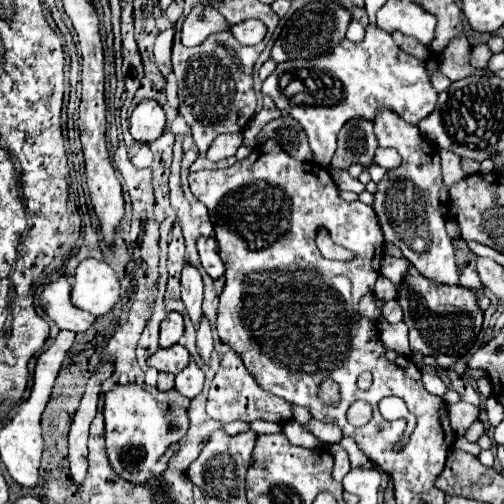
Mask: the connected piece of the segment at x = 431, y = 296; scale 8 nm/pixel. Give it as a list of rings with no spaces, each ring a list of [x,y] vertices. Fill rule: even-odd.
[[[411,264],[399,286],[397,300],[405,314],[403,322],[409,326],[411,348],[433,356],[443,368],[449,368],[453,362],[457,362],[469,352],[483,324],[483,312],[477,304],[477,294],[473,290],[463,288],[459,284],[429,284],[429,280],[425,280],[421,272],[413,270]]]

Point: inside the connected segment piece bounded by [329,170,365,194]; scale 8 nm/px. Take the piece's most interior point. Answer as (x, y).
(344, 182)

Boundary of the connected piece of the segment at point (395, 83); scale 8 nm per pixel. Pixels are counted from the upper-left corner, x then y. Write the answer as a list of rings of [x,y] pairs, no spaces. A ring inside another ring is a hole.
[[[367,26],[365,38],[355,44],[351,40],[341,40],[330,53],[317,58],[293,58],[279,63],[273,74],[263,82],[263,94],[269,94],[275,100],[275,106],[281,112],[291,114],[307,132],[309,146],[313,150],[315,162],[323,168],[329,168],[331,156],[337,148],[337,134],[345,122],[365,118],[373,122],[381,110],[391,110],[405,122],[417,126],[425,116],[429,116],[437,102],[437,90],[427,80],[427,68],[423,60],[405,54],[391,40],[389,32],[381,32],[381,28]],[[295,69],[308,69],[330,74],[331,82],[321,84],[317,92],[311,92],[309,100],[293,102],[293,98],[285,96],[279,88],[279,78],[285,72]]]

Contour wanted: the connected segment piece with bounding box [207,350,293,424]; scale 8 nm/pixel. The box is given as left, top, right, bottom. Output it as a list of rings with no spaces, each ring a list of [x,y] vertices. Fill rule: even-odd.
[[[227,350],[221,358],[221,366],[211,382],[209,388],[209,400],[207,400],[207,414],[213,420],[219,420],[223,424],[233,420],[253,422],[253,420],[269,420],[269,422],[289,422],[293,418],[289,402],[281,400],[279,396],[273,396],[257,386],[253,376],[247,372],[241,356],[237,356],[235,350]]]

